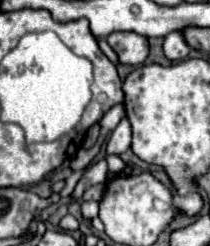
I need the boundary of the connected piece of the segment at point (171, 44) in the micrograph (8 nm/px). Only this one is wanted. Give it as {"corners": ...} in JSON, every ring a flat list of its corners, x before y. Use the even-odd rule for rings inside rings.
{"corners":[[182,30,170,32,164,38,164,54,166,54,166,58,170,58,170,60,184,60,188,56,188,52,190,52,190,46,186,44]]}

